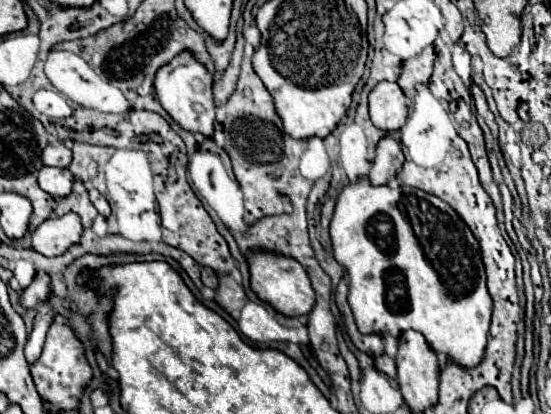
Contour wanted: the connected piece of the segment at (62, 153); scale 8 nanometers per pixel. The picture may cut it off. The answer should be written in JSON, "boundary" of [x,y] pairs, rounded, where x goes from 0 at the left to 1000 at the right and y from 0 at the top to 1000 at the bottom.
{"boundary":[[[94,343],[80,357],[76,367],[76,391],[83,401],[102,401],[102,406],[123,406],[131,391],[131,362],[120,357],[113,343]]]}

